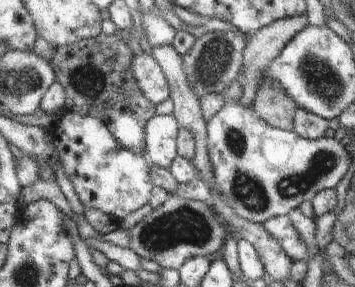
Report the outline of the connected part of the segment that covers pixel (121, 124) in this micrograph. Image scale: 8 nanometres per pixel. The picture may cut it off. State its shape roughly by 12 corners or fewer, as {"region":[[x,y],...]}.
{"region":[[101,32],[55,47],[64,111],[99,118],[146,158],[156,106],[137,86],[133,54]]}

